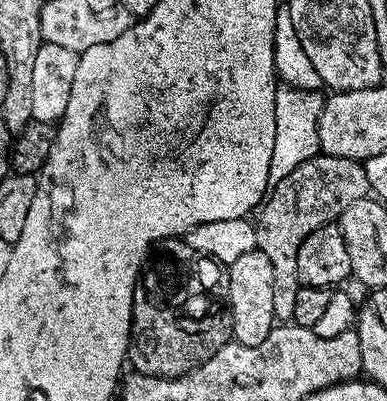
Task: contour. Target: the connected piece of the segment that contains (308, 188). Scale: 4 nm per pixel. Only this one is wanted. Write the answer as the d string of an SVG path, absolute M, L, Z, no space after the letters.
M320 153L303 161L268 192L256 212L255 226L257 250L271 261L271 273L275 273L274 320L289 321L295 313L295 293L303 286L299 281L299 245L323 224L340 220L347 205L355 205L357 199L369 194L367 173L358 160Z

